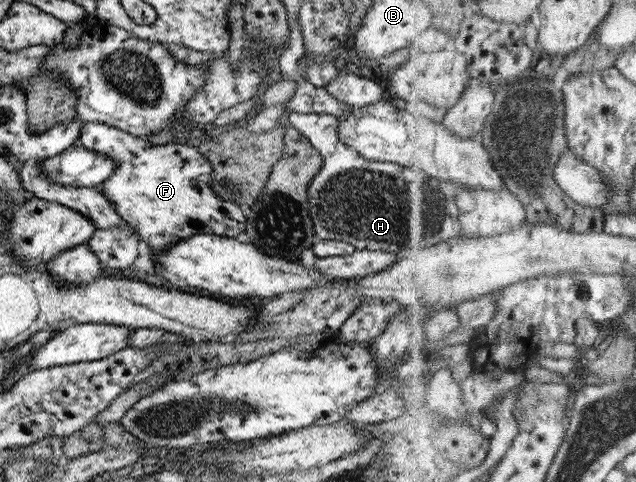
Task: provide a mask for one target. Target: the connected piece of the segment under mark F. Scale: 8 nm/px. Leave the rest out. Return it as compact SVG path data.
M84 122L76 143L115 162L111 175L97 185L98 190L108 197L115 214L133 228L138 240L147 244L152 263L156 263L168 245L191 235L235 238L243 233L245 217L239 205L214 194L210 188L211 166L197 148L173 143L149 147L145 139L103 123Z

